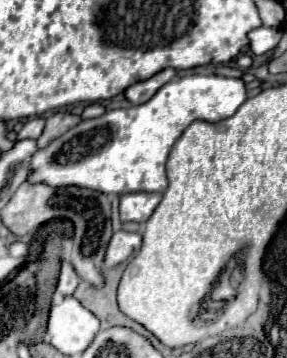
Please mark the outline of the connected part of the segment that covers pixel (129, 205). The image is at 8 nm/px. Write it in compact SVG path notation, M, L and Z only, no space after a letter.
M129 193L121 195L121 221L135 221L143 223L147 221L155 207L161 203L163 193Z

